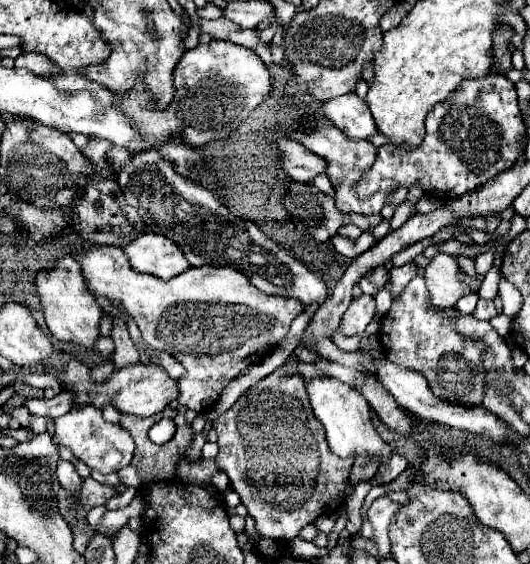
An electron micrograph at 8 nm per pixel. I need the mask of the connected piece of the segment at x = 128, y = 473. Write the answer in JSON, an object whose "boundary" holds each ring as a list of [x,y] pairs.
{"boundary":[[[127,465],[125,469],[121,469],[119,473],[119,479],[123,485],[127,487],[139,487],[141,485],[141,477],[139,477],[139,469],[135,465]]]}

